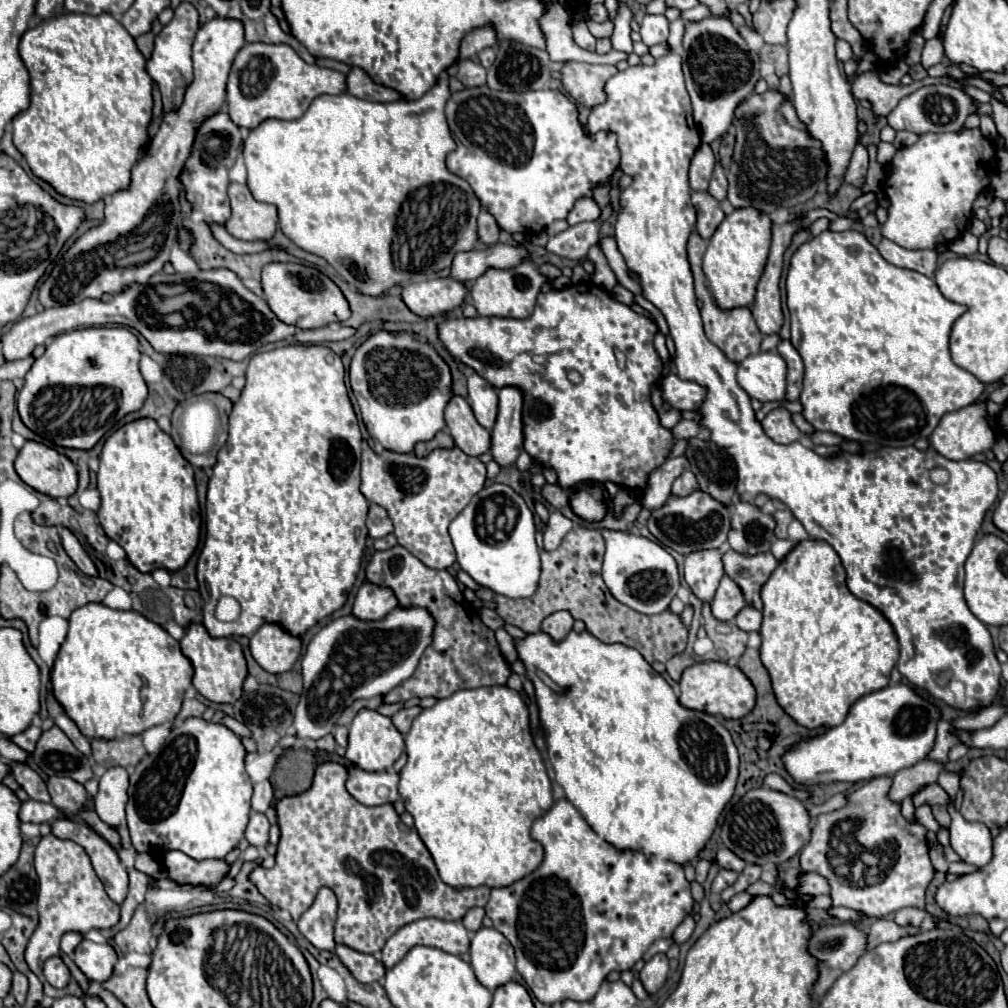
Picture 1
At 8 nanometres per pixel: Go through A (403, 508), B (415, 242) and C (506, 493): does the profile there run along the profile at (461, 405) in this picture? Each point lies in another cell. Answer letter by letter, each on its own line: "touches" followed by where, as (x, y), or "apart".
A: touches (465, 452)
B: apart
C: apart

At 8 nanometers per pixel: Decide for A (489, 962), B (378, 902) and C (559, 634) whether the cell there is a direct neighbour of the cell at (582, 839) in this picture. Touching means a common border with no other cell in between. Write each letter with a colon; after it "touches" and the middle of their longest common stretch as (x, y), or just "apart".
A: touches (510, 943)
B: touches (487, 899)
C: apart

